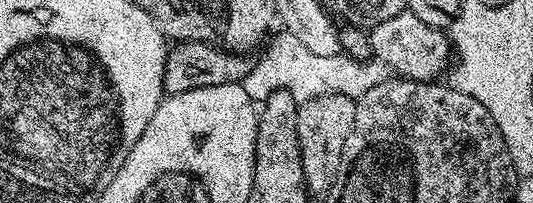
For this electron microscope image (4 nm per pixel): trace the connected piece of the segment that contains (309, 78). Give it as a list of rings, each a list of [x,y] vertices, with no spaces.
[[[283,30],[269,40],[266,53],[251,66],[250,71],[242,79],[242,88],[248,97],[252,97],[255,105],[266,102],[266,98],[277,91],[292,93],[296,102],[303,103],[312,97],[324,97],[324,93],[340,93],[344,97],[357,100],[368,89],[380,85],[385,79],[391,78],[392,72],[384,61],[375,59],[353,59],[347,55],[323,57],[316,53],[308,53],[308,48],[292,33]]]

